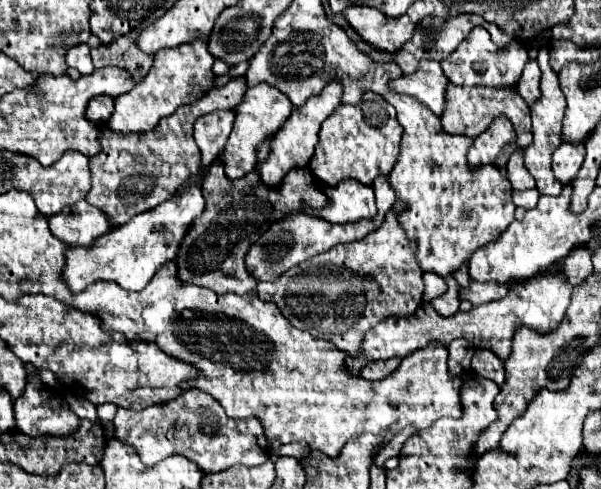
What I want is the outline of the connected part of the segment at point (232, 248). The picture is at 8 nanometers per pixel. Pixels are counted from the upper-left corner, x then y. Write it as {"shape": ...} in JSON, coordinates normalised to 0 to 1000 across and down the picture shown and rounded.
{"shape":[[[356,327],[349,352],[339,364],[336,397],[343,405],[343,429],[316,462],[316,474],[303,495],[303,511],[296,519],[293,540],[303,577],[343,585],[363,601],[369,597],[406,601],[426,593],[426,573],[413,560],[406,544],[406,524],[413,507],[449,466],[449,458],[483,438],[506,434],[506,421],[529,429],[546,417],[516,344],[499,344],[499,339],[483,348],[483,356],[476,356],[476,364],[469,364],[469,376],[459,384],[443,380],[433,368],[433,356],[419,348],[416,356],[386,368],[379,389],[379,364],[373,356],[373,339],[363,327]]]}

